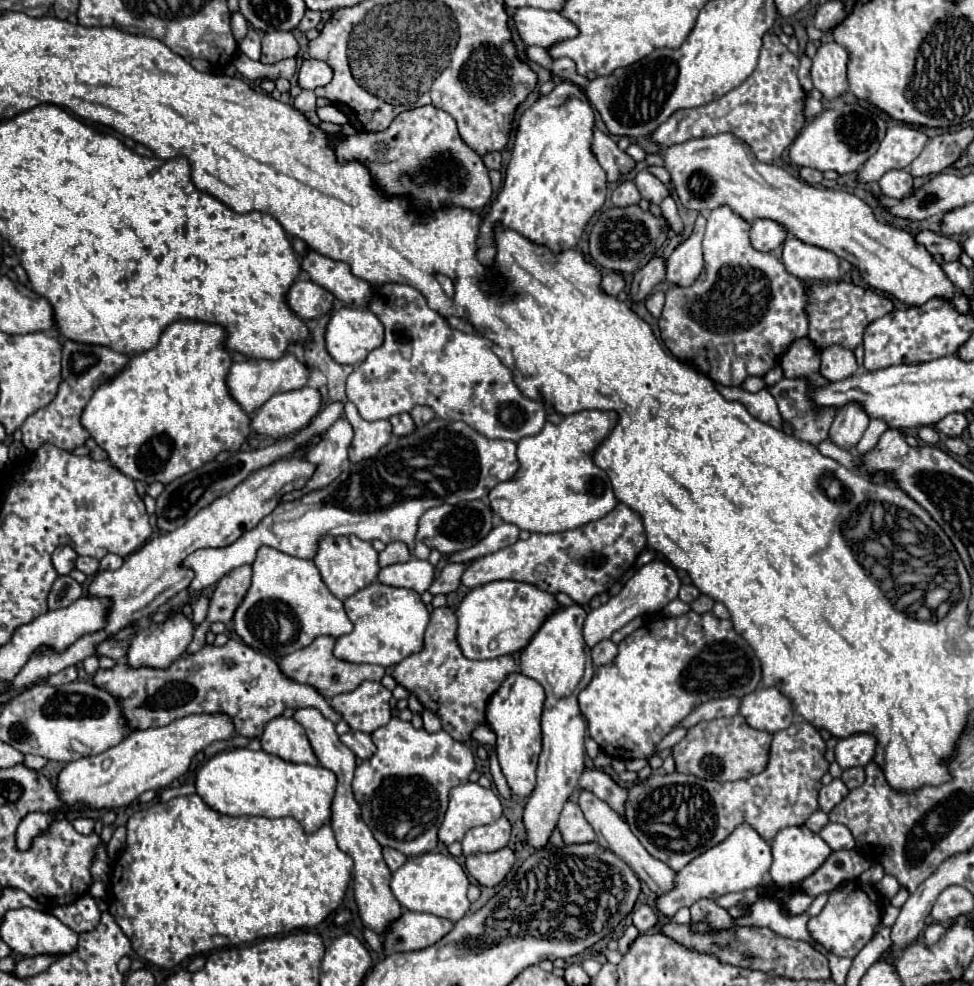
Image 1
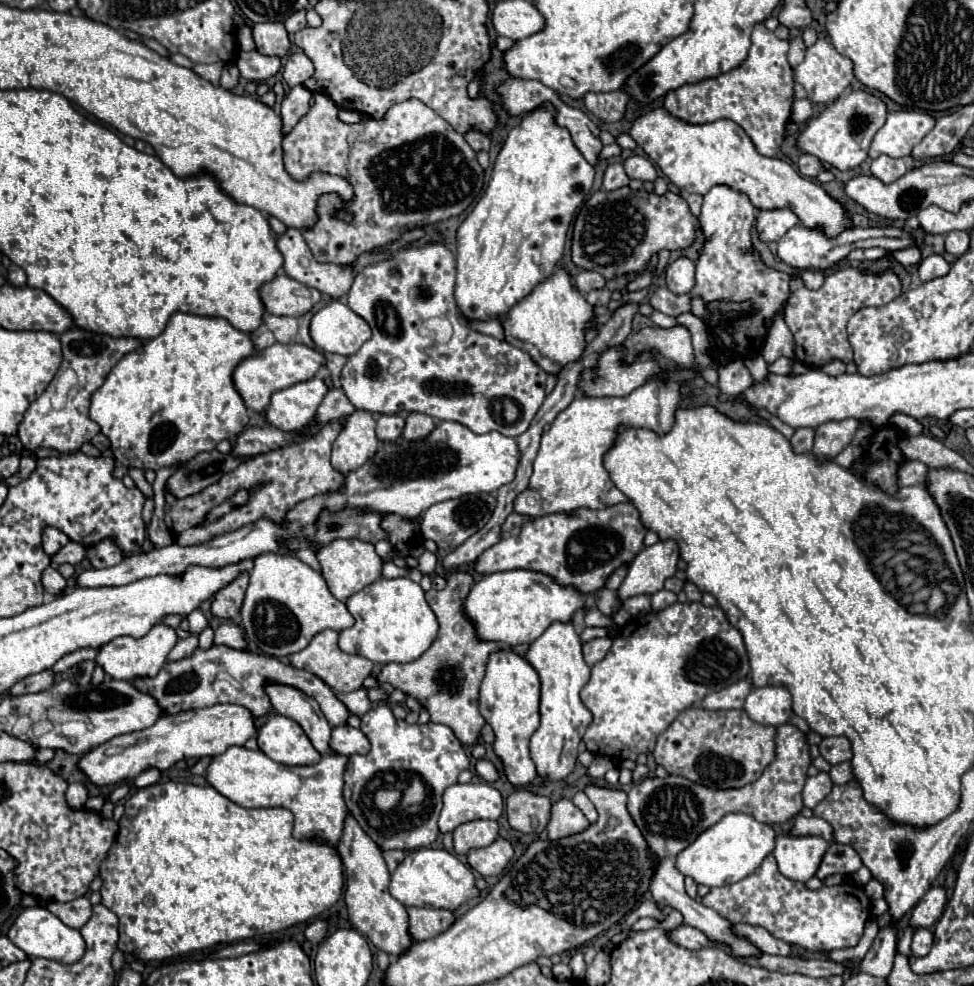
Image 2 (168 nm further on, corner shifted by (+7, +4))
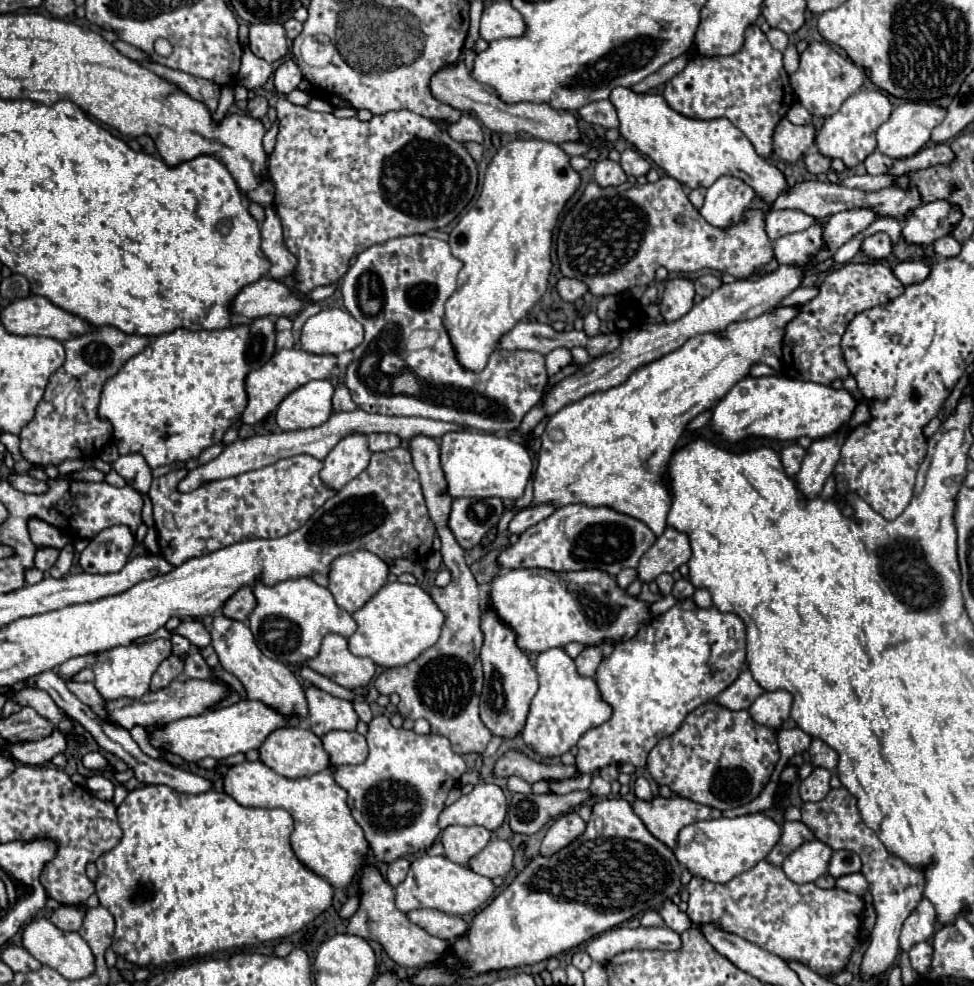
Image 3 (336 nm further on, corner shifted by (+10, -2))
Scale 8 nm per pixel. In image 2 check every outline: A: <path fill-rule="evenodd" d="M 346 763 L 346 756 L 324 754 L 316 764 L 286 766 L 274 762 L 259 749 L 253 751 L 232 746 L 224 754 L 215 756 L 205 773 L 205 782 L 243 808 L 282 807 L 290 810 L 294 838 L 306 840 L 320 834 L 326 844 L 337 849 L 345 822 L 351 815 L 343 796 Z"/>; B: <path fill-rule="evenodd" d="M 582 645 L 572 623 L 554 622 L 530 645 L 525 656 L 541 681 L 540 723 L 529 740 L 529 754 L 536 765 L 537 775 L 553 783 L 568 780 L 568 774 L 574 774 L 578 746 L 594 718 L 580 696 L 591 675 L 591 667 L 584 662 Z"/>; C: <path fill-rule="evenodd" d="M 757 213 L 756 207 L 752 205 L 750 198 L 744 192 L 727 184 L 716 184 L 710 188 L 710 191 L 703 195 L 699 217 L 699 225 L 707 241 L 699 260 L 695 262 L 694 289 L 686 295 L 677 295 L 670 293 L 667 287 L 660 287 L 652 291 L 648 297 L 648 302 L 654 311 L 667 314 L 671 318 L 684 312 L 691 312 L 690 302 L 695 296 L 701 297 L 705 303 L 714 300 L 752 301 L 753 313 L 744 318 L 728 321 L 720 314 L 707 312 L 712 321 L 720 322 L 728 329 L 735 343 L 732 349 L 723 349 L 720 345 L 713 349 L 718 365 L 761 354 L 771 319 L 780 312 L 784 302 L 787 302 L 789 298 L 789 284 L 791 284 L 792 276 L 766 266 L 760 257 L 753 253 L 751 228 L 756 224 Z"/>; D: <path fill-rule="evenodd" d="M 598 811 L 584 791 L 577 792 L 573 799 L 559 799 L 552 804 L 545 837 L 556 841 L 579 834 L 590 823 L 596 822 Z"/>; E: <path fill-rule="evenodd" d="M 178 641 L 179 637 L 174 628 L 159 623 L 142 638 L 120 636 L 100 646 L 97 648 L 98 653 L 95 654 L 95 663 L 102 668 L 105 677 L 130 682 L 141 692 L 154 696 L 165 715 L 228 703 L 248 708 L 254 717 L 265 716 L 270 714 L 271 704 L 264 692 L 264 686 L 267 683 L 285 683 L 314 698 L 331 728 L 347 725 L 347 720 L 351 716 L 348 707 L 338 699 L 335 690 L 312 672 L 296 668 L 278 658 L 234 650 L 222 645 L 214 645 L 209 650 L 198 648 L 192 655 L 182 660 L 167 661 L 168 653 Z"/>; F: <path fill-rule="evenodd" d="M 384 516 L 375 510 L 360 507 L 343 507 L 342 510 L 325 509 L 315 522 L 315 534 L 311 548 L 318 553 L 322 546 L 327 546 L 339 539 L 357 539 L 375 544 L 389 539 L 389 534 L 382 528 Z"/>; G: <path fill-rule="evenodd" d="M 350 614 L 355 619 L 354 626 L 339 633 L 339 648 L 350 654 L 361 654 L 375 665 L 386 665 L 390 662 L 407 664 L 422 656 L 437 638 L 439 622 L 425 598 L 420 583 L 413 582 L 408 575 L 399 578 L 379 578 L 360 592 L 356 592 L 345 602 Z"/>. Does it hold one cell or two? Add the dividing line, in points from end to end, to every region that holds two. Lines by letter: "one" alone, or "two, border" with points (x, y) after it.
A: one
B: one
C: one
D: two, border (572, 800), (581, 812), (591, 822)
E: two, border (166, 660), (161, 668), (151, 677), (137, 677), (131, 683)
F: one
G: one

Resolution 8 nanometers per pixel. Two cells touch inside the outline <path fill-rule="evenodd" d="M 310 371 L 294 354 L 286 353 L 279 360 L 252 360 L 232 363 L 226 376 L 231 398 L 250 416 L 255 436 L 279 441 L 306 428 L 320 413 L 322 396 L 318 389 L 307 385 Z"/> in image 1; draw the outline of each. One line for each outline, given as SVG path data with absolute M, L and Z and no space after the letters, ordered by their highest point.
M286 353L279 360L252 360L232 363L226 376L226 385L231 398L241 406L250 417L271 396L279 392L289 392L307 385L310 371L304 362L294 354Z
M304 388L274 394L252 414L250 427L255 436L279 441L306 428L320 413L322 396L318 389Z

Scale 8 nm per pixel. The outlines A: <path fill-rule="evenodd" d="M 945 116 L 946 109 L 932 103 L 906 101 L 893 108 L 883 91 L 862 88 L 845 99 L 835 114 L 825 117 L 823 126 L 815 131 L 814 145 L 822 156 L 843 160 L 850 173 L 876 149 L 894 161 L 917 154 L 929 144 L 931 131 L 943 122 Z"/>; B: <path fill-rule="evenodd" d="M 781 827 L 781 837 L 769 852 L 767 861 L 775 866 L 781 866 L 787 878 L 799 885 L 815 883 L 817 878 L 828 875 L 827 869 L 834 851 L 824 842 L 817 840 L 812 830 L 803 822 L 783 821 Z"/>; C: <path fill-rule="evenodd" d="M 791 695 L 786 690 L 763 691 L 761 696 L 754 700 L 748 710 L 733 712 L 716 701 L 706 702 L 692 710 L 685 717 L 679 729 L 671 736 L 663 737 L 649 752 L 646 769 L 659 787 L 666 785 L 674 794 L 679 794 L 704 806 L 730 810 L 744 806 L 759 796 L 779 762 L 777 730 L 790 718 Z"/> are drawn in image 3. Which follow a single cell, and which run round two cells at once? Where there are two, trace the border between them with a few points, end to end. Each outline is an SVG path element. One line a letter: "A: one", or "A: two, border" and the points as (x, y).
A: two, border (893, 108), (888, 118), (875, 132), (876, 148)
B: two, border (815, 839), (813, 838), (801, 843), (780, 865)
C: two, border (748, 710), (750, 717), (754, 721), (776, 730)

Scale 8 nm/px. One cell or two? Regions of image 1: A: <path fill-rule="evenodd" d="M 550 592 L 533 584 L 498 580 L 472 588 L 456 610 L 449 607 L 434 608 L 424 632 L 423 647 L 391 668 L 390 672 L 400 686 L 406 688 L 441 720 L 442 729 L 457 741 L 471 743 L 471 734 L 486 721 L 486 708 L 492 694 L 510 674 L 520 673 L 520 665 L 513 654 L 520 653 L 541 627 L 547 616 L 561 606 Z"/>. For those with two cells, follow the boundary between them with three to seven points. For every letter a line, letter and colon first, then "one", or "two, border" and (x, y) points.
A: two, border (455, 610), (455, 638), (460, 651), (466, 657), (484, 659), (512, 655)

